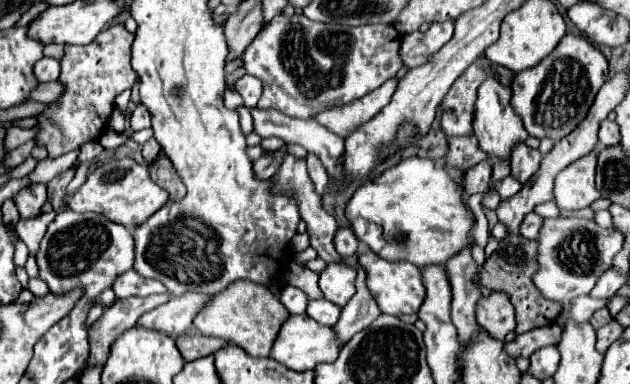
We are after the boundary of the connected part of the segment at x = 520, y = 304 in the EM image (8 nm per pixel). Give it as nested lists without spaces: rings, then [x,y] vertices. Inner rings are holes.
[[[512,233],[512,235],[506,235],[500,241],[496,253],[490,259],[486,259],[484,269],[480,273],[480,283],[484,287],[508,293],[512,305],[516,307],[516,321],[518,321],[518,325],[514,329],[516,335],[526,333],[534,327],[544,327],[544,325],[554,323],[560,317],[560,311],[562,311],[562,305],[558,301],[546,299],[538,291],[538,287],[534,285],[532,277],[534,277],[536,271],[538,271],[538,241],[536,239],[526,239],[520,233]]]

